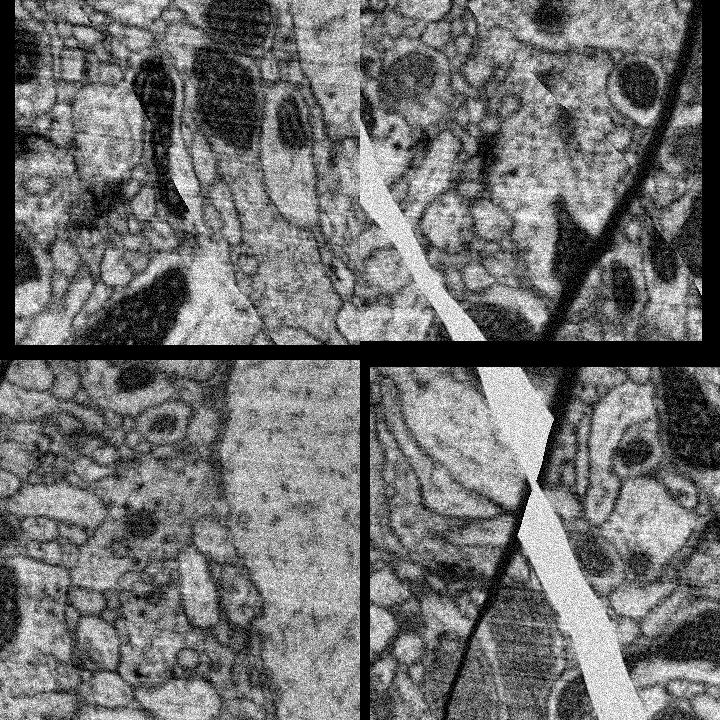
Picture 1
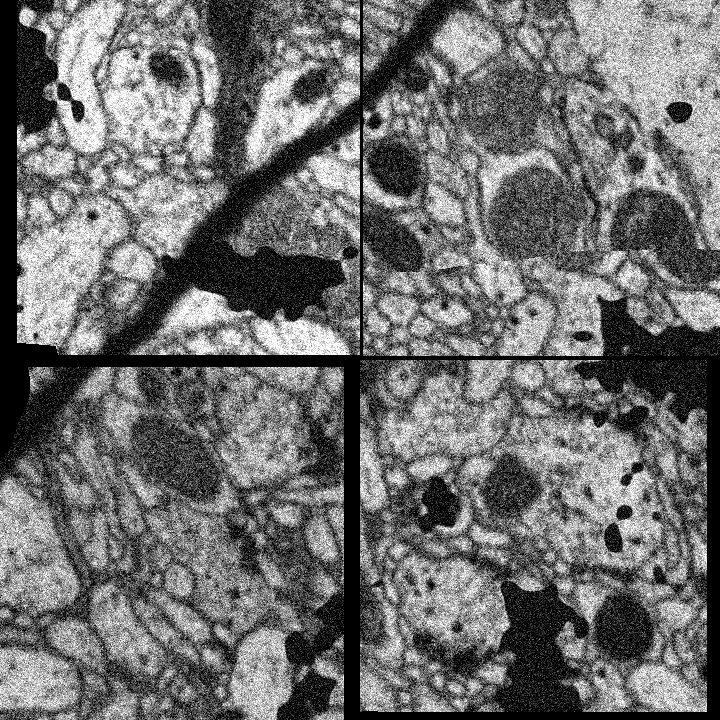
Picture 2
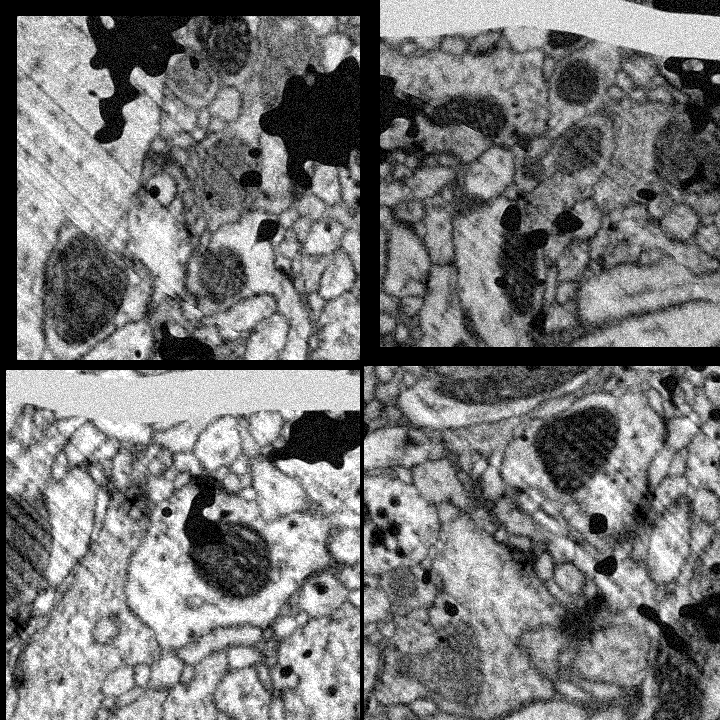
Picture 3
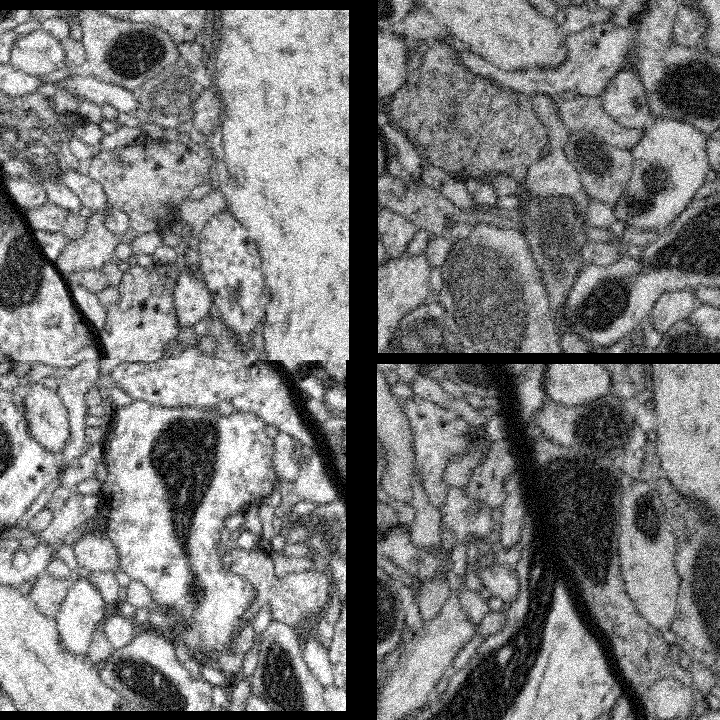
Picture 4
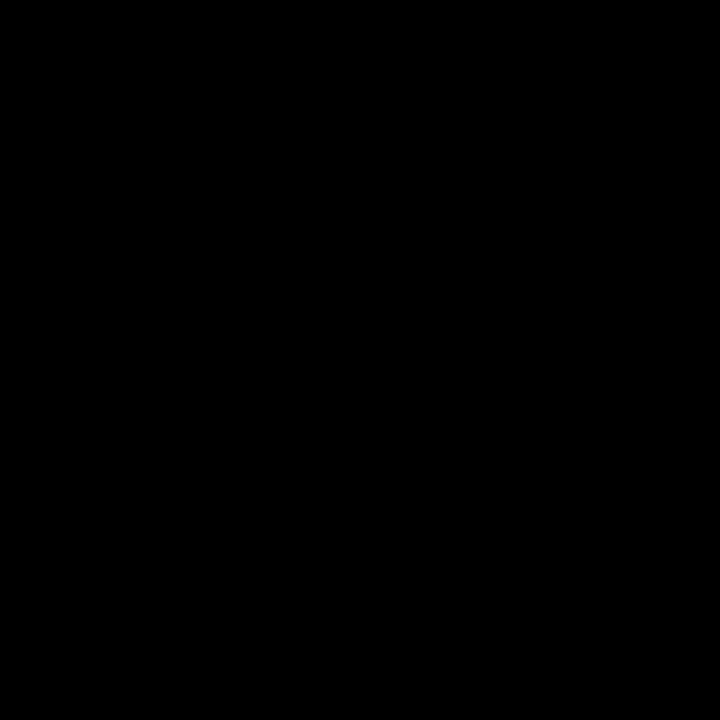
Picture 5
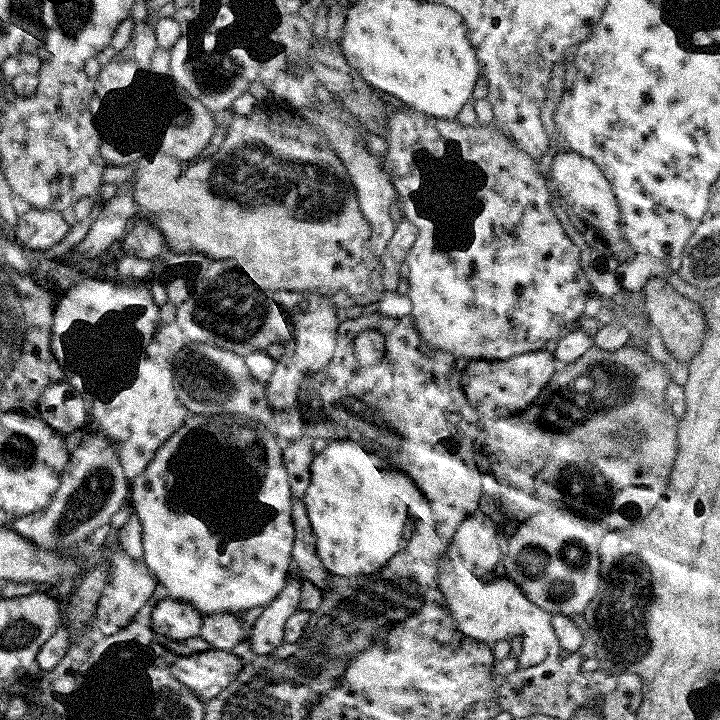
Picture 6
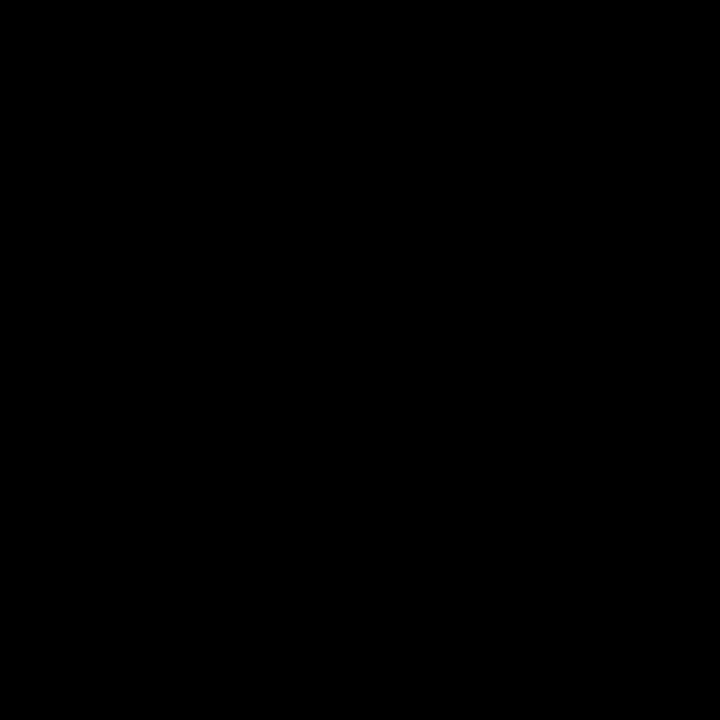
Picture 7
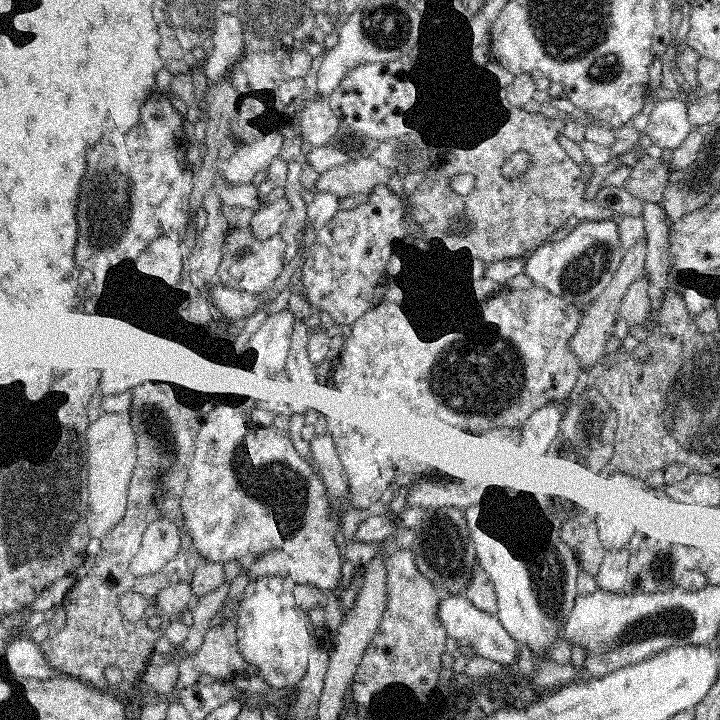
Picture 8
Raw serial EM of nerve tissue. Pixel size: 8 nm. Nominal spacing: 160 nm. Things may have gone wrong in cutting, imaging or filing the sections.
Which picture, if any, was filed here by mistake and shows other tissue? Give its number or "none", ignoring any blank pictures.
6

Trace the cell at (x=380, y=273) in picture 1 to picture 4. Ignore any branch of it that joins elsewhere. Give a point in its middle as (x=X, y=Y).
(x=50, y=594)

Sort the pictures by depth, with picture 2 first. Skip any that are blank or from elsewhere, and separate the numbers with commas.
2, 3, 8, 4, 1

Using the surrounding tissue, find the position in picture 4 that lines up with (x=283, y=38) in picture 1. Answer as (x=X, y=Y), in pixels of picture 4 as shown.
(x=636, y=448)

